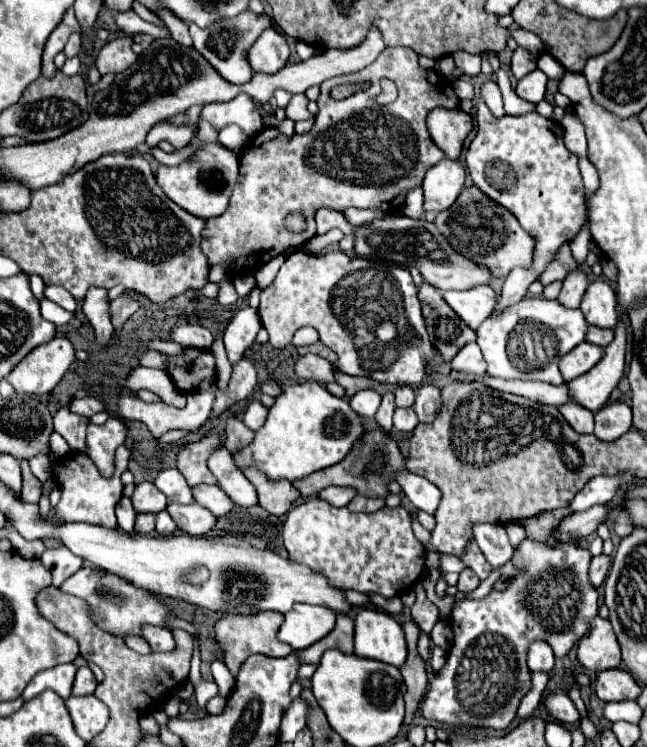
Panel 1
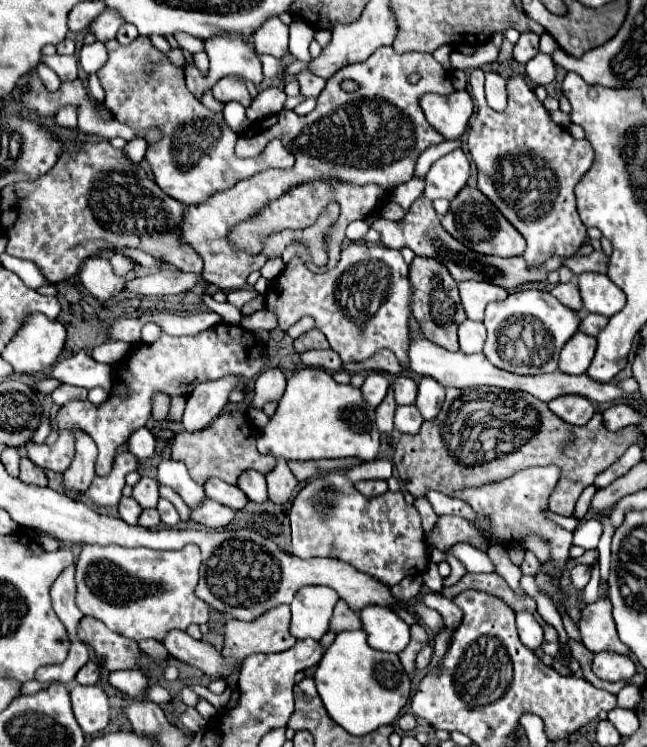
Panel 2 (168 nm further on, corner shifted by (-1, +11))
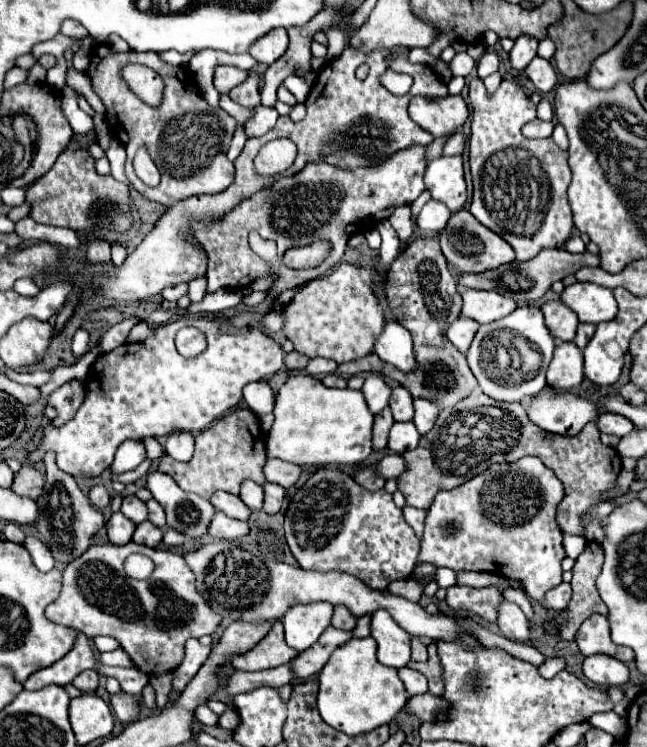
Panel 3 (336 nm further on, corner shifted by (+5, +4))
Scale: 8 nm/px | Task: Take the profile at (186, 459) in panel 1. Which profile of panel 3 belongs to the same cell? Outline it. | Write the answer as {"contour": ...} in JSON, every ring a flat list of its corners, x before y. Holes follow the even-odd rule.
{"contour":[[234,409,222,419,212,423,208,429,196,435,196,451,188,463,178,463,172,457,164,455,160,459,158,471,170,475,182,489,196,493,204,499,210,499,216,491,226,491,232,495,240,493,240,485,246,479,262,485,262,465,266,461,266,441,260,429,260,419,250,409]]}

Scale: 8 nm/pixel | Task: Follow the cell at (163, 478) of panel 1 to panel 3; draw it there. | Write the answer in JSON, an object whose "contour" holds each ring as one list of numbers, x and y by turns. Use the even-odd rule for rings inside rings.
{"contour":[[160,471,148,475,146,487,152,497,164,507,166,525,170,529,184,533,192,541,208,535,210,519,216,513,210,501,202,499,200,495,182,491,170,475,164,475]]}

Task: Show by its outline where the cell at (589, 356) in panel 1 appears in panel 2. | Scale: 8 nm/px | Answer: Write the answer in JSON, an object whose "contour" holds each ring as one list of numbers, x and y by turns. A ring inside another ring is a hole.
{"contour":[[576,332,560,352,560,370,566,374,584,374,594,358,596,338]]}

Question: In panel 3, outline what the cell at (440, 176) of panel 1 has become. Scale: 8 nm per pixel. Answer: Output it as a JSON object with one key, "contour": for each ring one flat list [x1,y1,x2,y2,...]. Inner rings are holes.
{"contour":[[438,157,428,163,424,183,432,193,432,199,446,203,456,213,466,203,466,181,462,169,462,157]]}

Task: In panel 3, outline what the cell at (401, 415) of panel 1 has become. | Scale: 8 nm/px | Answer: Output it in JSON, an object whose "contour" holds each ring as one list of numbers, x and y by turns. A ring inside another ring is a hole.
{"contour":[[394,423,390,429,388,449,394,453,404,453,418,447,418,441,420,441,420,433,414,427,414,423]]}

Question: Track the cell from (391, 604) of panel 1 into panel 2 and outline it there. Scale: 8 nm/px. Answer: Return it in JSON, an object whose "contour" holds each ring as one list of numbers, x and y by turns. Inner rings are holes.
{"contour":[[416,576,416,578,404,578,400,584,392,586,390,592,394,594,396,600,414,600,422,590,422,578]]}

